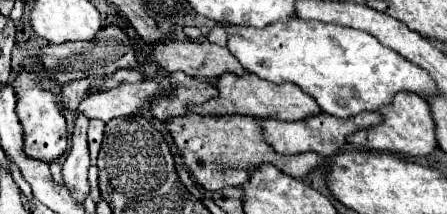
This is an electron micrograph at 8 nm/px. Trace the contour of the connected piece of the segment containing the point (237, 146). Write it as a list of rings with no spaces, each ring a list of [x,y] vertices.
[[[186,113],[180,117],[172,117],[164,123],[170,131],[180,157],[184,159],[186,167],[192,171],[196,181],[206,191],[218,191],[222,187],[238,187],[248,181],[248,167],[256,167],[262,163],[272,163],[282,173],[290,177],[304,177],[308,175],[322,157],[316,153],[300,153],[300,155],[280,155],[276,153],[262,135],[260,119],[244,117],[244,115],[228,115],[228,117],[214,117],[214,115],[198,115]]]

